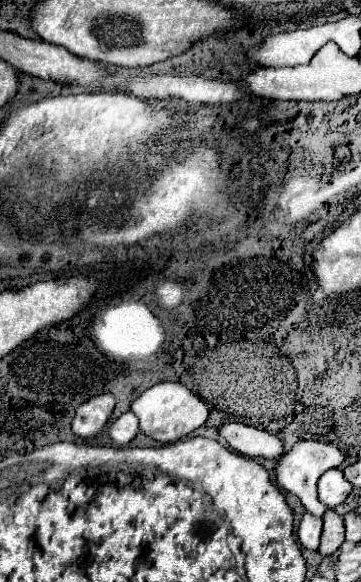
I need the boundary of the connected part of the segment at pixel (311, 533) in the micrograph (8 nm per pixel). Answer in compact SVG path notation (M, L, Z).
M306 513L300 521L300 527L298 527L300 545L306 547L308 551L318 551L320 533L322 533L322 519L320 517L310 517L310 513Z

